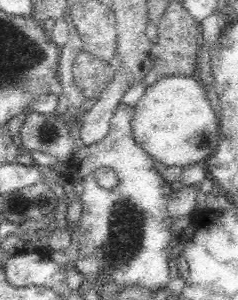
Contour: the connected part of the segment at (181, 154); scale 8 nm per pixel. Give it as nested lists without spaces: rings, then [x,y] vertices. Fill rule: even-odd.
[[[172,75],[158,79],[134,105],[134,115],[130,119],[134,141],[146,155],[150,155],[150,159],[168,167],[204,163],[216,153],[222,139],[220,123],[206,95],[202,81],[196,77]]]

